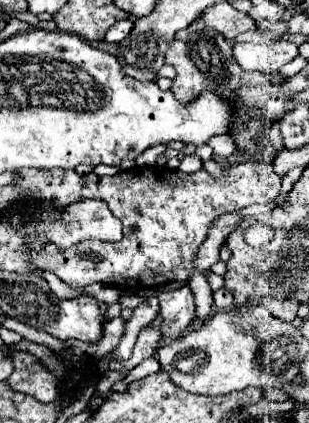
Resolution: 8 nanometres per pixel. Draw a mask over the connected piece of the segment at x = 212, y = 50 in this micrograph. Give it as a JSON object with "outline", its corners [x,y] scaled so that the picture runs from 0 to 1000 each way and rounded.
{"outline":[[[638,43],[599,71],[579,71],[566,80],[560,99],[547,99],[547,118],[534,123],[534,151],[560,156],[573,170],[573,180],[560,184],[553,217],[579,232],[579,241],[618,241],[657,213],[683,213],[709,227],[754,236],[761,213],[773,203],[819,199],[832,189],[832,180],[838,180],[838,199],[864,194],[864,180],[851,180],[851,175],[780,165],[780,156],[767,156],[767,147],[754,137],[754,113],[735,104],[735,95],[715,90],[715,80],[702,80],[696,71],[676,71],[676,61],[663,61],[650,52],[650,43]]]}

